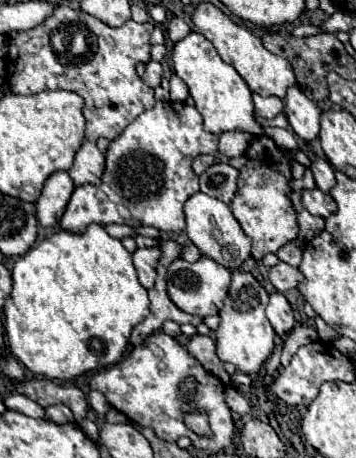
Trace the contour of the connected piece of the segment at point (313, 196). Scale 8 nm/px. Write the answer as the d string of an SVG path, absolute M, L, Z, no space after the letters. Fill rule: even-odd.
M319 189L303 191L301 201L303 201L303 207L311 215L317 215L317 217L329 217L337 209L335 203L333 203L333 199L329 199L329 195L323 193L323 191L319 191Z

